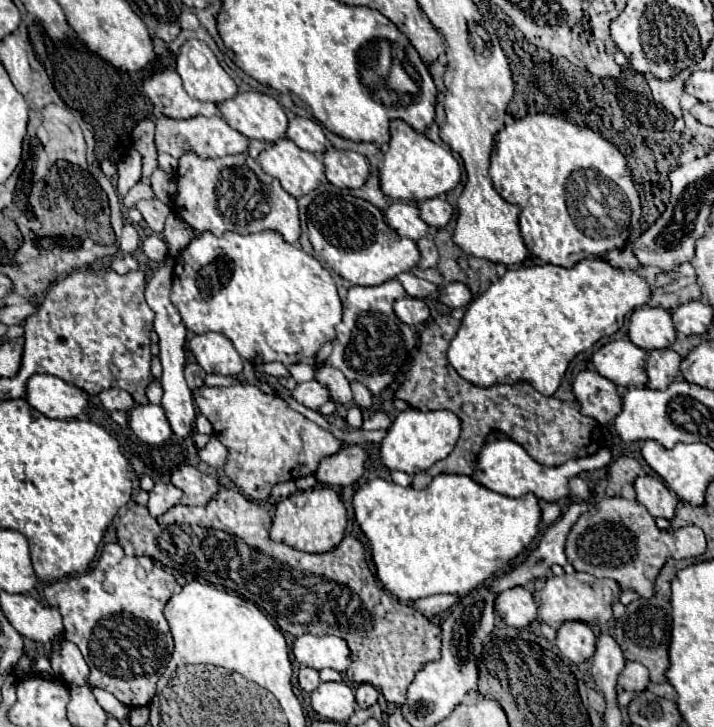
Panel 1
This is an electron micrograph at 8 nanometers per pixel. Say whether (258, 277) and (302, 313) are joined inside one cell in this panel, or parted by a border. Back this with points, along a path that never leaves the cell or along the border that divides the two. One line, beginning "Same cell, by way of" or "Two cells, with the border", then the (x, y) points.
Same cell, by way of (293, 290), (310, 312)

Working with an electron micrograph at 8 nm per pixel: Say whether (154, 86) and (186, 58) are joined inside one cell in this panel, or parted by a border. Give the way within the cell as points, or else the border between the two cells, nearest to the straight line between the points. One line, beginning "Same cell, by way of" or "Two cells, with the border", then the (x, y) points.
Two cells, with the border (175, 68), (179, 77), (181, 77), (185, 91), (193, 99), (216, 104)

